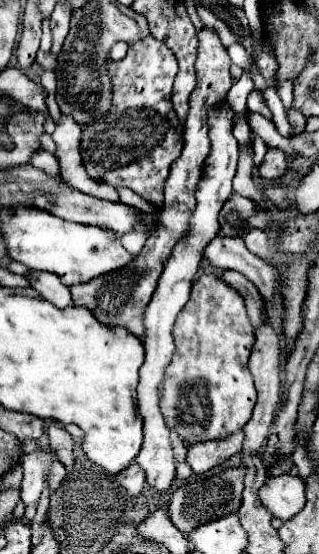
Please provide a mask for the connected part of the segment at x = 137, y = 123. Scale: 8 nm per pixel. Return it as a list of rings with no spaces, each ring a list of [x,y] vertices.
[[[147,35],[129,45],[125,59],[107,59],[113,83],[113,107],[105,119],[83,125],[81,157],[91,179],[107,181],[115,187],[129,187],[143,199],[163,207],[163,187],[171,163],[183,149],[183,125],[171,105],[171,87],[177,75],[177,59],[165,43]]]

